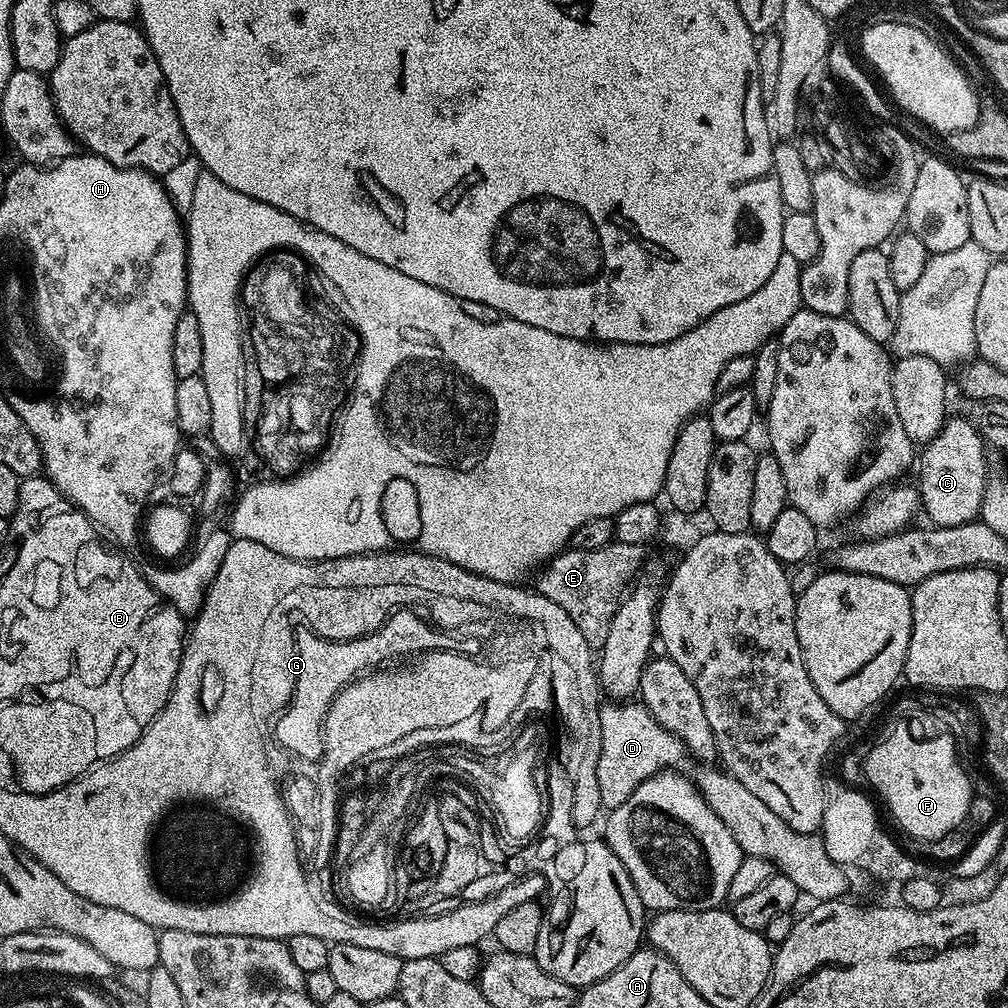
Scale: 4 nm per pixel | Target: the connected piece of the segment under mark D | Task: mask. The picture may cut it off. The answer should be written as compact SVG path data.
M639 702L605 703L600 709L600 741L602 742L602 754L598 758L598 794L602 794L600 806L604 810L622 806L622 802L626 802L626 798L630 798L630 794L634 794L634 790L638 790L638 786L643 780L671 769L673 766L680 766L684 756L686 760L684 743L673 732L663 728L652 717L650 710Z

